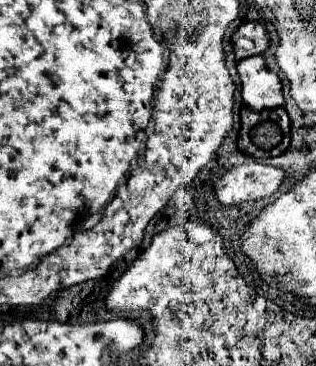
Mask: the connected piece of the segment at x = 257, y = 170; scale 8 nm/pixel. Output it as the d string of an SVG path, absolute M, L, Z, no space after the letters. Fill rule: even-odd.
M257 161L243 163L215 181L215 195L223 205L241 205L271 197L287 179L285 171Z

